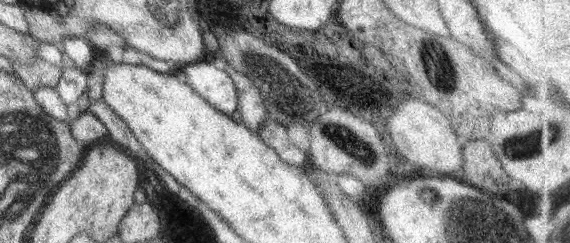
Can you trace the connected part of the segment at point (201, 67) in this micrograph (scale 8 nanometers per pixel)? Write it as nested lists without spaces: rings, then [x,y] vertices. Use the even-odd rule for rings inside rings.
[[[198,62],[181,67],[185,83],[200,94],[211,106],[232,116],[238,107],[238,94],[229,73],[209,62]]]

